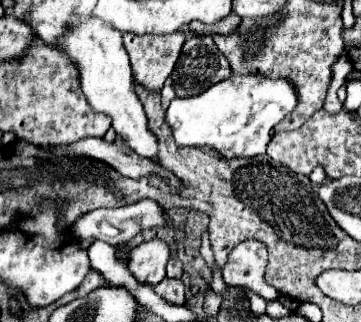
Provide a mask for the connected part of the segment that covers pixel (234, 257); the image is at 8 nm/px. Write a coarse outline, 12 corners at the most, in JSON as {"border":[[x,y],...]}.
{"border":[[244,240],[222,268],[228,286],[246,286],[266,300],[276,288],[264,280],[268,252]]}

